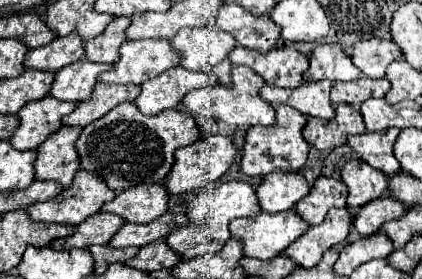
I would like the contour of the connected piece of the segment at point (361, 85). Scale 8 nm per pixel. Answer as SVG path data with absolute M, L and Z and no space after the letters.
M358 79L358 81L342 81L334 83L330 99L332 105L338 103L350 103L350 105L360 105L370 97L384 97L390 91L390 81L388 79Z

